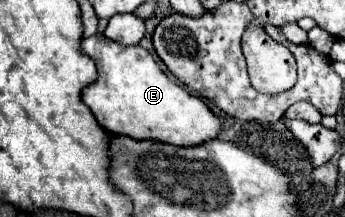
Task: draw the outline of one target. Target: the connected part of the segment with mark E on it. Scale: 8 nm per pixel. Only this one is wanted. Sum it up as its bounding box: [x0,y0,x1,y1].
[80,34,220,146]

